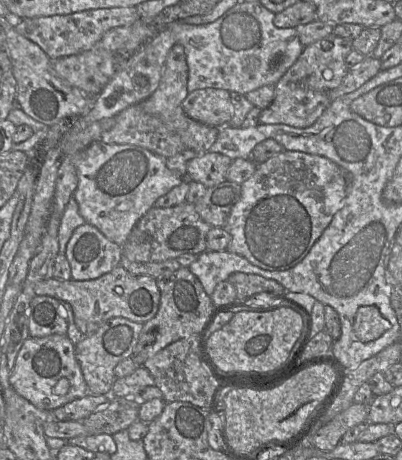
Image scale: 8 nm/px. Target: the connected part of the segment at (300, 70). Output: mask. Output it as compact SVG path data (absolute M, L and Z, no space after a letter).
M334 34L305 46L296 62L275 85L274 99L261 111L260 123L286 124L297 128L311 126L329 106L330 91L345 78L349 70L345 59L351 51L352 40Z

